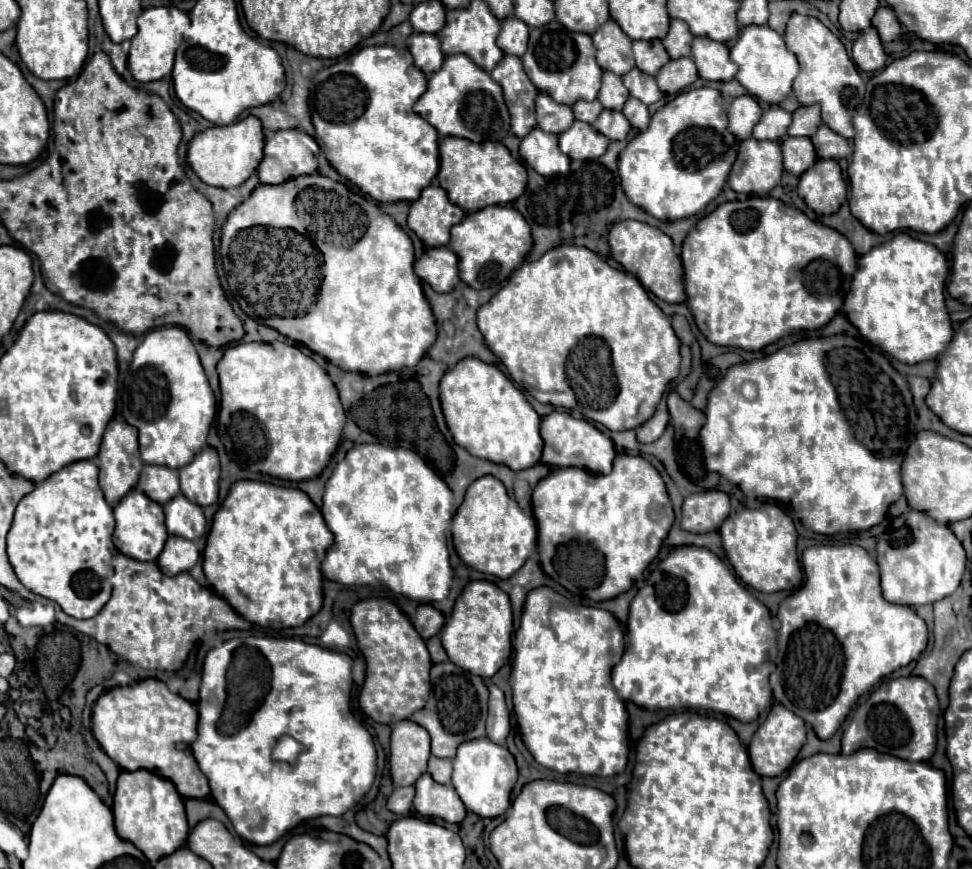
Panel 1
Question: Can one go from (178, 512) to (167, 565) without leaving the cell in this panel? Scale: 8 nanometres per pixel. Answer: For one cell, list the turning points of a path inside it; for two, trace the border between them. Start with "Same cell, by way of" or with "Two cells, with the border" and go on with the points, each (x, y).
Two cells, with the border (169, 535), (185, 537), (187, 540), (193, 540), (196, 542)

